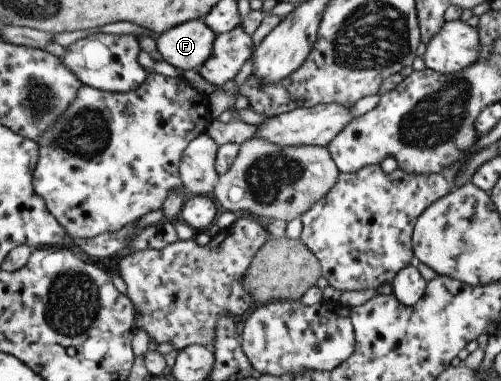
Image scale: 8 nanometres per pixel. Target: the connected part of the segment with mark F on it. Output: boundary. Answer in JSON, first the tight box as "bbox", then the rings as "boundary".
{"bbox":[155,20,215,71],"boundary":[[[202,20],[180,23],[155,39],[157,55],[182,71],[195,70],[209,57],[215,36]]]}

